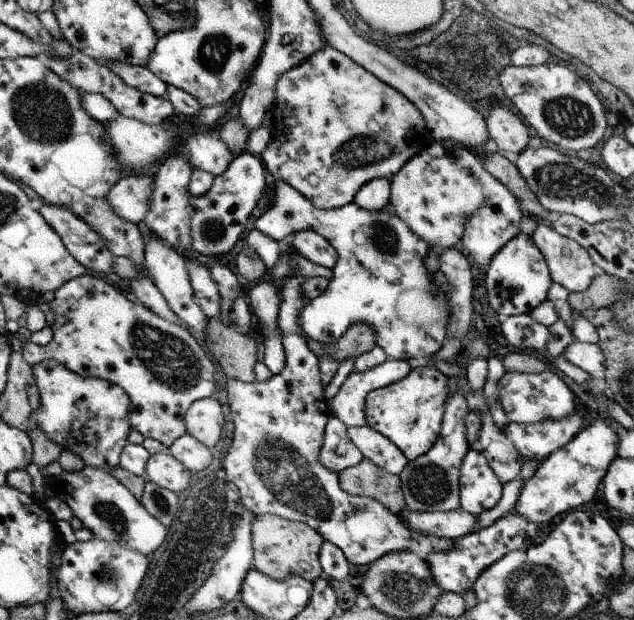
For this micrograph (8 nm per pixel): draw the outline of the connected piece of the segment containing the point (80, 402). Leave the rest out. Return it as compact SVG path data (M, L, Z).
M54 360L34 365L33 374L40 393L40 406L34 410L31 419L41 431L63 450L71 450L81 456L85 466L101 467L108 472L115 469L119 465L125 447L130 445L128 434L133 430L129 424L130 396L115 383L93 377L82 377Z

